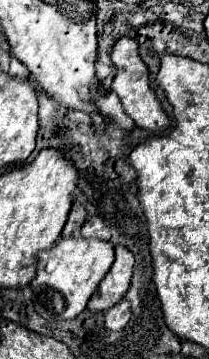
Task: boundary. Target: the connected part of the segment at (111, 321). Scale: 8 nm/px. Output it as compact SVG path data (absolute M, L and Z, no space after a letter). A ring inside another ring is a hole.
M122 299L118 305L114 305L110 311L106 311L104 321L106 321L106 329L122 331L126 327L126 323L130 321L130 301Z

